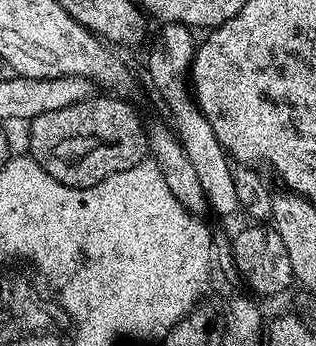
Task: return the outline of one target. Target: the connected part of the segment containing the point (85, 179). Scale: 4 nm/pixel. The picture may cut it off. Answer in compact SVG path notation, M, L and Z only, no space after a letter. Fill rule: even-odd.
M102 93L88 101L64 105L64 109L52 113L40 113L40 117L28 123L29 154L58 183L71 189L91 187L112 173L132 169L147 158L148 131L126 102L125 98Z

